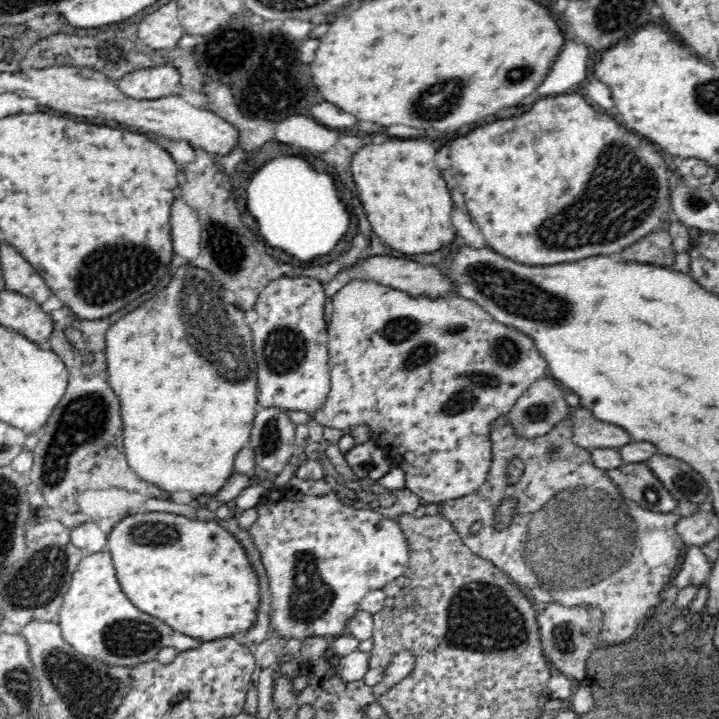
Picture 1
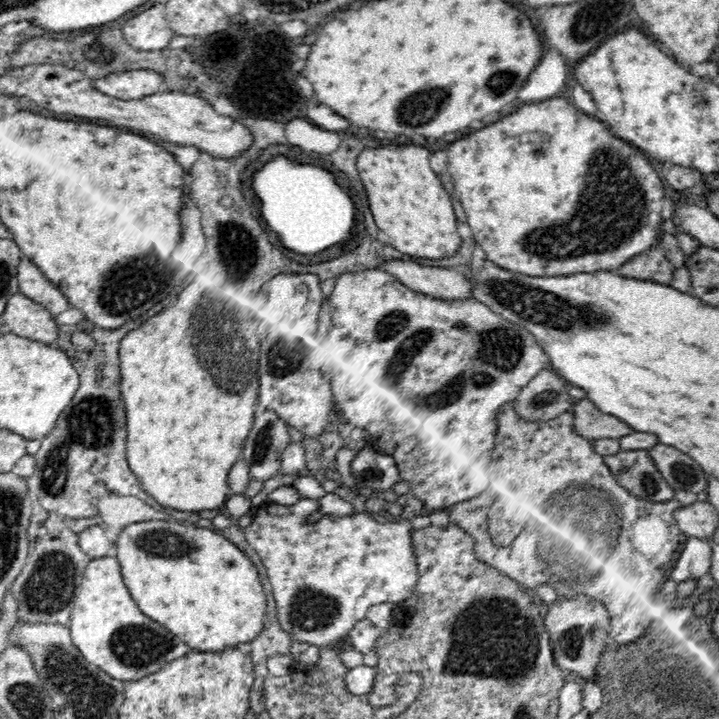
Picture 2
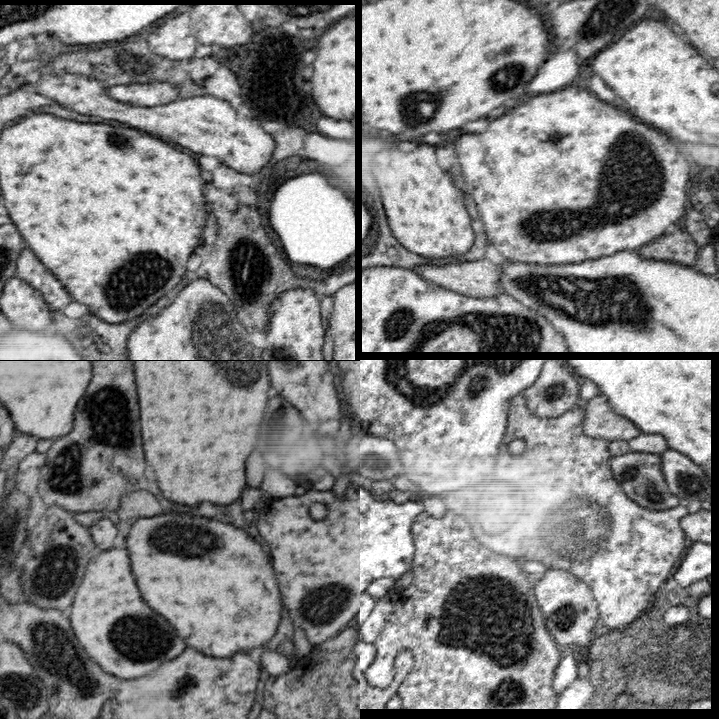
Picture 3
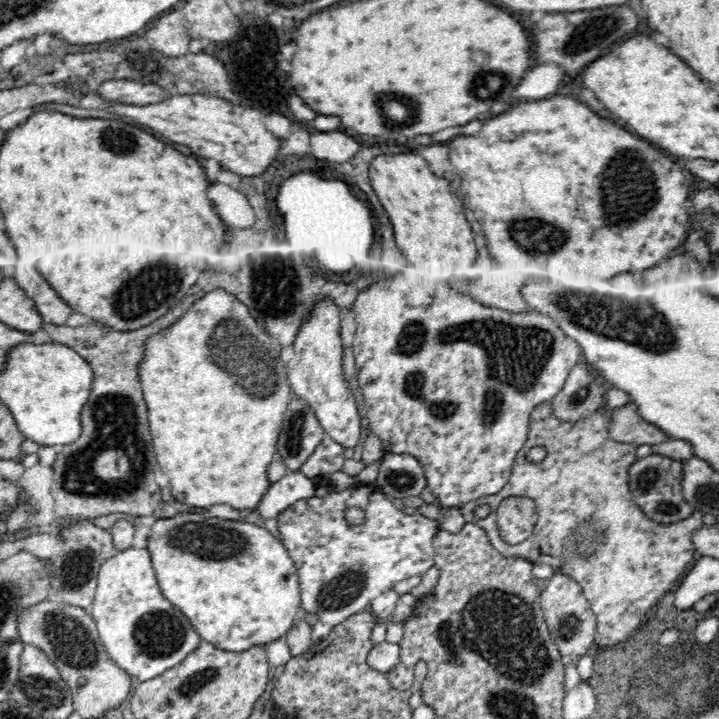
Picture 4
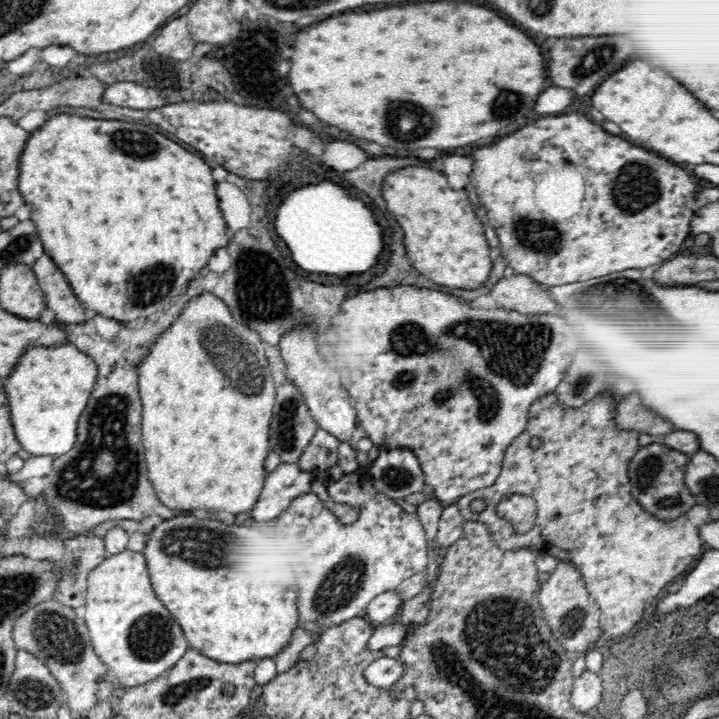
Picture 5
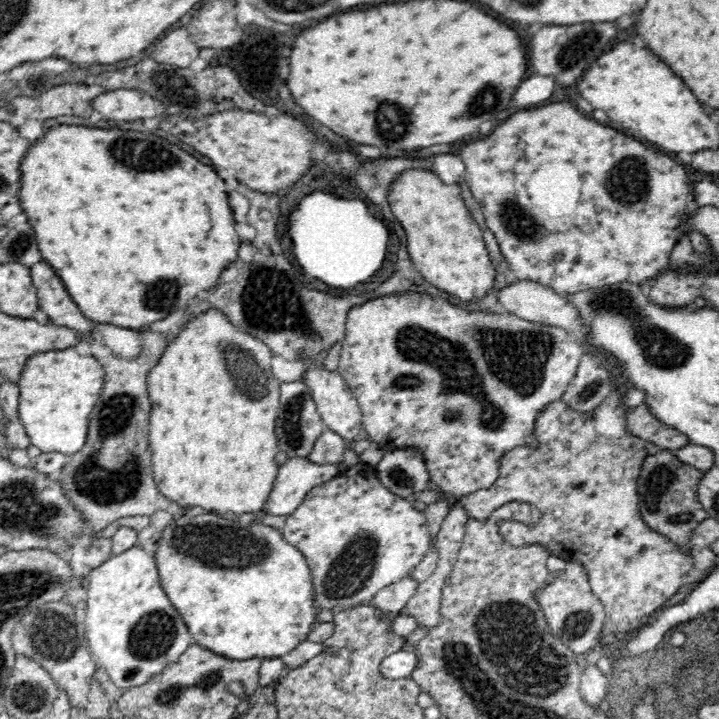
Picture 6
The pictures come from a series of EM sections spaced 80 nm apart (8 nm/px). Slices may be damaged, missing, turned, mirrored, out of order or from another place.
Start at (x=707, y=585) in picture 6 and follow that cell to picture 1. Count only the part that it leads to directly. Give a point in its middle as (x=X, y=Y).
(x=695, y=569)

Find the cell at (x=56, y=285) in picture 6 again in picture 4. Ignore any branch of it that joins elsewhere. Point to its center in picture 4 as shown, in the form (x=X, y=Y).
(x=53, y=311)

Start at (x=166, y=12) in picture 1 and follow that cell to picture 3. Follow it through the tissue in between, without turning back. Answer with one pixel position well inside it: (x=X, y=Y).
(x=177, y=42)

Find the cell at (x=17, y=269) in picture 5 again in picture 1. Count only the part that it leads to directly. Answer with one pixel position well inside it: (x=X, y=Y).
(x=13, y=311)

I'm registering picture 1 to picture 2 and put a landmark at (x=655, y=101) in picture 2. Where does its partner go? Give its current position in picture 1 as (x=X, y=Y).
(x=672, y=100)

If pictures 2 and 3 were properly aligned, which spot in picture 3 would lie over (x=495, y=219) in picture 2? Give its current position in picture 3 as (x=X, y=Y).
(x=504, y=205)

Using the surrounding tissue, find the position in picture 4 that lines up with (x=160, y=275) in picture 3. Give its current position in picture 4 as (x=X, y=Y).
(x=164, y=281)

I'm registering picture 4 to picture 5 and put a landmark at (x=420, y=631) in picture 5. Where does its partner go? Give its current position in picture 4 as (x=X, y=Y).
(x=428, y=619)

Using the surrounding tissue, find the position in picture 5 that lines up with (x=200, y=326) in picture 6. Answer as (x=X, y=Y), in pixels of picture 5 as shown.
(x=199, y=321)

